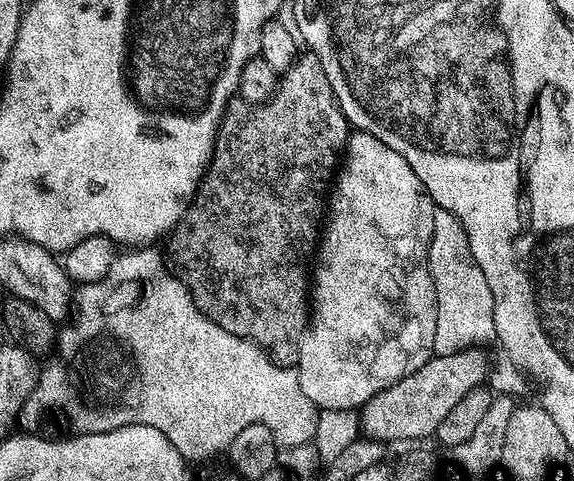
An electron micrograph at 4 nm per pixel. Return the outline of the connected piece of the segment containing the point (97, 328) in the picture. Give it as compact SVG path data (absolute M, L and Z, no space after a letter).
M134 247L129 251L122 251L117 254L112 263L112 267L108 271L108 275L104 275L104 279L100 279L96 283L88 283L87 285L79 284L72 293L72 316L65 322L66 333L62 333L62 345L58 345L58 357L54 357L54 361L50 361L50 369L46 369L46 373L42 373L39 377L36 387L32 391L32 395L28 395L28 399L24 403L24 407L18 413L17 424L23 425L23 430L34 431L41 421L49 419L53 413L59 413L68 424L71 425L75 434L79 433L103 433L104 431L116 431L120 427L128 427L129 425L143 425L144 427L156 427L156 431L160 431L173 445L176 451L185 457L187 462L202 461L205 457L210 457L213 453L229 450L236 435L244 427L249 424L267 425L274 433L274 440L279 446L285 447L287 450L297 447L297 445L311 444L316 435L317 419L319 408L312 403L312 399L308 399L308 395L304 395L304 391L298 382L298 374L293 368L283 367L274 364L267 357L266 352L259 345L253 345L251 341L245 341L242 337L232 335L228 331L215 329L206 321L154 321L154 301L150 303L150 309L142 307L142 281L146 281L146 269L148 269L148 257L151 257L155 250L150 247Z

